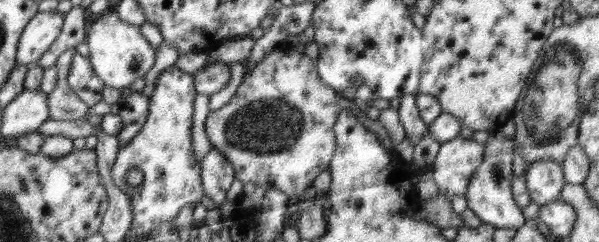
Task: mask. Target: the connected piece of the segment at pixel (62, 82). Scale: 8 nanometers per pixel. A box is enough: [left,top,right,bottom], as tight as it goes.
[47,48,90,120]

